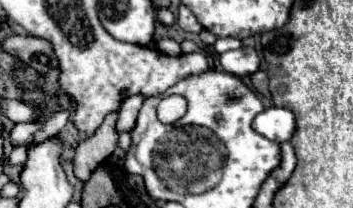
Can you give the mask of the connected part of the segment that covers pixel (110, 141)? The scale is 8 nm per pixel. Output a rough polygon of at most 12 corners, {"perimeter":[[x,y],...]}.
{"perimeter":[[104,117],[74,155],[74,175],[84,181],[118,145],[116,117]]}

